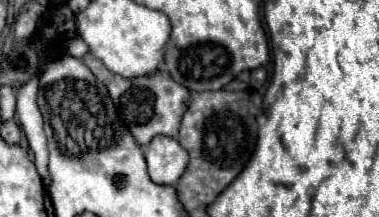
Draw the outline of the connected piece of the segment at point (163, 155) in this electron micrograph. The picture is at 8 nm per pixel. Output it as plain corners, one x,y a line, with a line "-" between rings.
155,136
145,148
145,158
153,182
171,186
177,184
189,162
187,150
169,136

